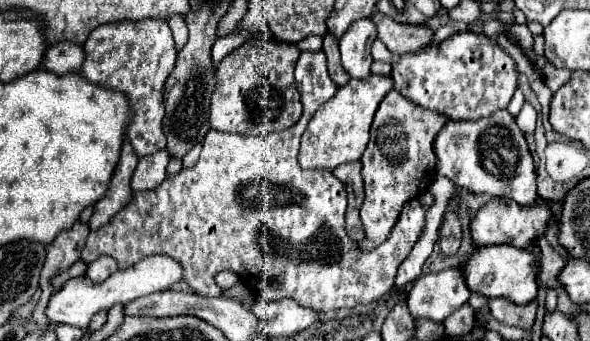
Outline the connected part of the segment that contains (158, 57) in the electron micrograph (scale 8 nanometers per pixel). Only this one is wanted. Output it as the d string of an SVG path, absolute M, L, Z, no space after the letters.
M142 20L142 22L114 22L98 26L84 44L84 62L80 68L82 78L90 84L122 92L130 104L130 122L126 126L126 138L130 140L138 156L154 154L166 148L166 136L162 130L162 90L164 82L174 70L176 48L168 22Z

